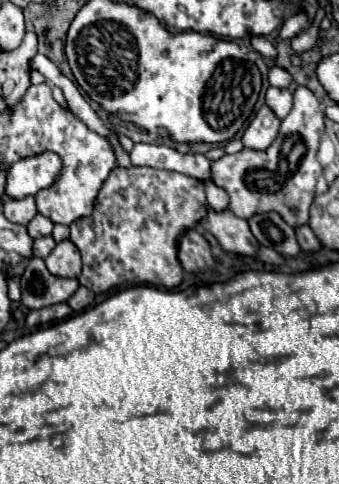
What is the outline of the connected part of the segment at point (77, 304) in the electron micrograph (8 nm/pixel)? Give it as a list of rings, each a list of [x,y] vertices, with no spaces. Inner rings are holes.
[[[78,287],[78,291],[66,303],[72,307],[72,311],[80,313],[80,311],[84,311],[86,307],[90,307],[94,303],[94,293],[88,291],[86,287]]]

